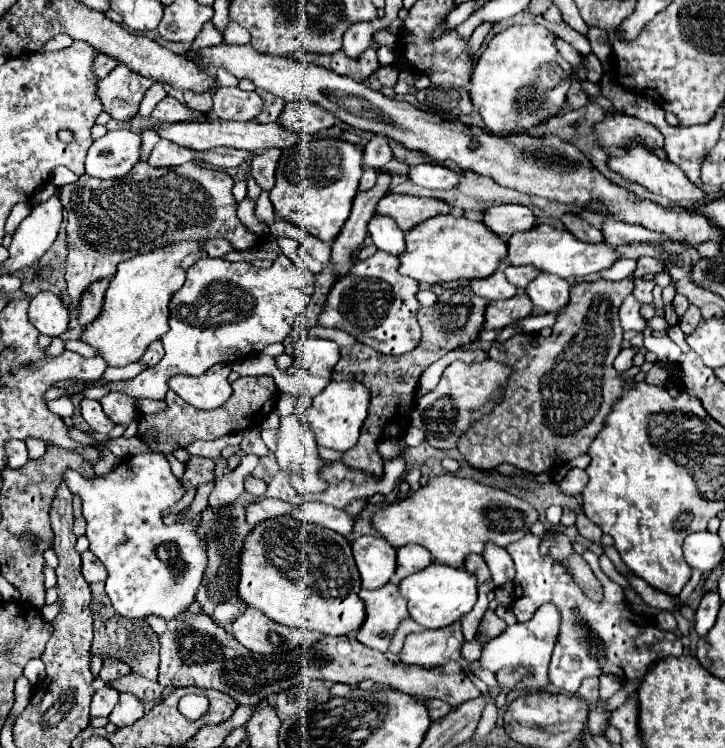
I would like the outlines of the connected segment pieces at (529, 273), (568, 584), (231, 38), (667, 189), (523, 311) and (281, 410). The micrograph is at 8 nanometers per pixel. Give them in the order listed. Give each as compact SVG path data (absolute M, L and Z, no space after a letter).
M506 266L504 274L510 284L514 284L518 290L524 290L532 278L536 278L538 270L532 270L532 266Z
M530 534L520 542L508 546L508 554L516 564L516 578L514 578L514 604L512 612L518 622L526 622L544 602L556 602L560 608L564 622L560 626L558 642L552 652L552 662L548 670L550 682L566 692L576 694L582 678L586 676L602 676L614 674L622 680L642 678L646 668L652 660L664 656L682 656L682 642L672 632L662 632L656 624L648 618L634 614L628 604L624 602L624 590L616 582L612 582L600 567L599 557L594 552L584 552L584 560L590 562L595 576L604 586L604 600L592 602L574 578L568 574L566 566L552 558L550 554L542 556L538 546L540 538Z
M236 22L228 24L226 34L224 34L224 42L226 44L248 44L248 40L250 40L248 30L244 30L242 26L238 26Z
M632 140L624 150L626 150L626 154L616 156L616 158L608 158L608 168L612 172L620 174L626 182L640 184L646 190L660 194L672 202L700 202L704 198L702 188L696 188L696 184L692 184L686 178L686 174L680 170L680 166L672 164L670 160L660 160L648 146L644 146L644 142Z
M518 292L512 298L500 300L500 302L490 302L486 306L486 314L484 314L484 330L502 330L510 324L514 324L516 320L532 314L534 306L528 298L528 294Z
M280 392L276 402L275 412L280 414L280 416L288 416L288 414L292 414L292 412L294 412L296 402L296 397Z

